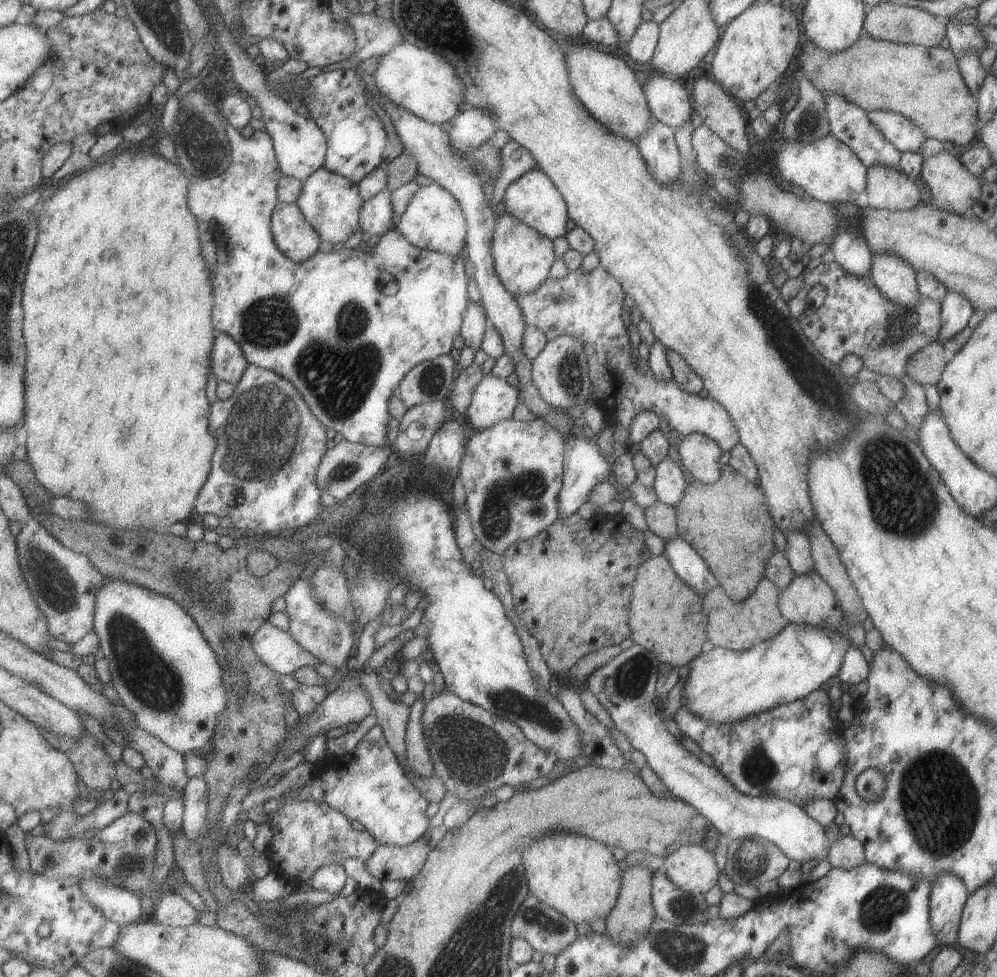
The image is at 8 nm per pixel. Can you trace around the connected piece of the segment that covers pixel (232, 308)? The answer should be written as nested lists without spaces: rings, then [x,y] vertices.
[[[227,125],[226,130],[232,147],[232,162],[229,169],[217,177],[211,176],[211,180],[201,180],[201,175],[190,175],[189,188],[189,190],[221,190],[223,196],[233,196],[233,214],[229,214],[229,218],[225,218],[225,224],[221,228],[223,231],[221,240],[224,242],[223,246],[219,242],[219,262],[215,263],[214,276],[212,277],[215,298],[213,315],[217,333],[230,335],[234,340],[237,340],[250,364],[274,371],[281,377],[287,378],[298,390],[301,390],[301,394],[303,394],[303,398],[305,398],[314,416],[328,430],[331,430],[331,433],[337,432],[343,435],[344,440],[353,443],[364,443],[377,447],[392,446],[393,444],[387,438],[387,430],[389,430],[387,426],[389,426],[389,420],[392,418],[389,414],[389,398],[393,396],[395,389],[398,389],[407,374],[417,364],[442,355],[456,354],[453,349],[453,340],[457,334],[462,333],[462,325],[470,304],[469,292],[467,292],[470,279],[467,272],[468,261],[464,261],[461,256],[418,248],[410,244],[410,241],[396,228],[379,238],[380,241],[372,246],[370,253],[349,248],[344,248],[339,252],[331,251],[327,254],[319,250],[315,256],[306,262],[293,261],[278,248],[272,232],[272,217],[277,204],[280,202],[278,185],[284,173],[280,168],[271,134],[264,128],[253,131],[252,136],[245,139],[241,136],[240,130],[232,125]]]

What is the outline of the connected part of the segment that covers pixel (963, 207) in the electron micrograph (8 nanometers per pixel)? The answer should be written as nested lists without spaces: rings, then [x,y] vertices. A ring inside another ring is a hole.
[[[940,151],[923,158],[920,174],[931,191],[932,202],[937,209],[964,216],[970,214],[972,203],[979,197],[979,178],[970,174],[958,160],[957,153]]]

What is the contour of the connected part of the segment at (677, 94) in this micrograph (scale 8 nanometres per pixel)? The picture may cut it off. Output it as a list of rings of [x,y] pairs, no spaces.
[[[653,76],[642,86],[650,114],[663,125],[673,130],[696,121],[691,107],[690,96],[684,82],[669,80],[663,76]]]

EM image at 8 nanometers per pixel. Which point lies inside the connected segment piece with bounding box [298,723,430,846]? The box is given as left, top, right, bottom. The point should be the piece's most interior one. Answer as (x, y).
(370, 785)

